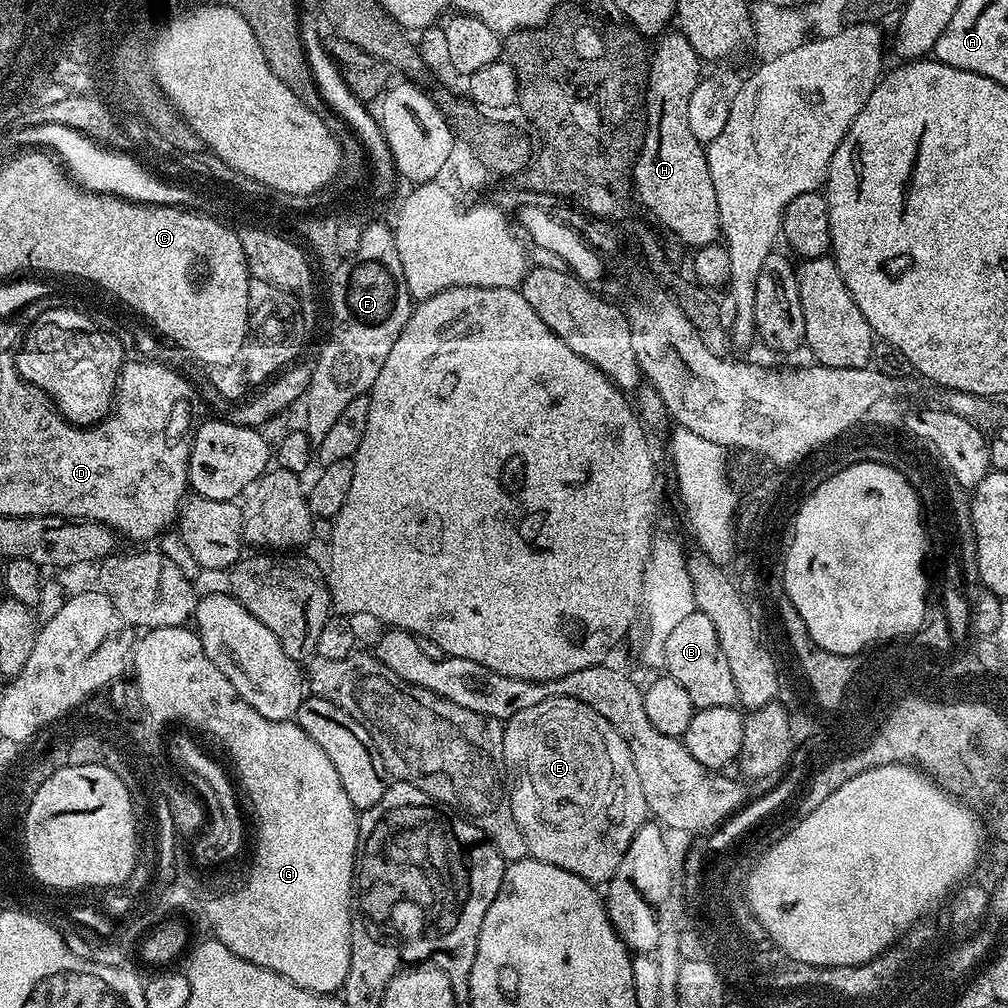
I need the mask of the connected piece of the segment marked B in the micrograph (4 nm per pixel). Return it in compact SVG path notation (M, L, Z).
M698 610L690 614L690 618L682 618L674 630L670 630L670 638L666 638L662 664L665 664L667 675L673 676L690 694L693 709L731 708L737 703L734 690L734 678L730 675L730 665L722 654L722 646L718 646L718 634L714 630L714 622L706 618Z

